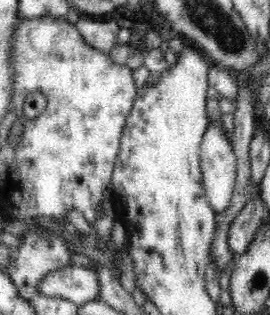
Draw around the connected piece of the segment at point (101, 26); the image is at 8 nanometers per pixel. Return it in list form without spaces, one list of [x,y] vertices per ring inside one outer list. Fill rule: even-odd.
[[[83,16],[75,23],[85,43],[108,54],[117,43],[119,25],[112,18]]]

